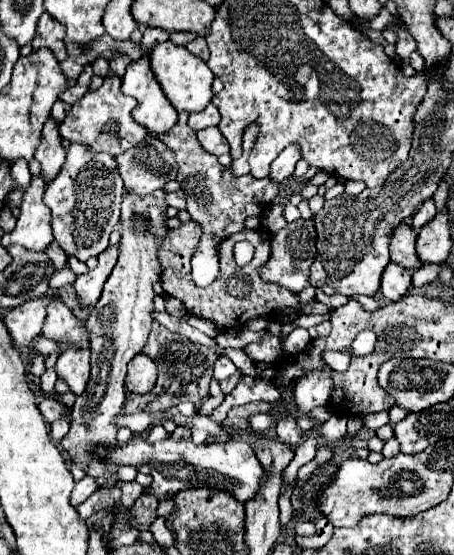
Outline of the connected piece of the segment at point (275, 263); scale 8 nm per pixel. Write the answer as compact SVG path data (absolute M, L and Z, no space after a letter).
M298 220L288 224L286 228L278 230L276 234L272 234L272 252L270 258L266 262L266 266L260 266L260 278L264 282L274 282L280 284L284 288L288 288L290 292L302 292L310 282L308 282L308 274L310 274L310 266L316 258L316 230L314 230L314 222L312 220Z

